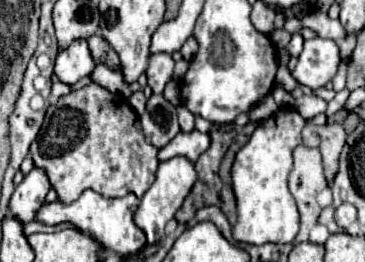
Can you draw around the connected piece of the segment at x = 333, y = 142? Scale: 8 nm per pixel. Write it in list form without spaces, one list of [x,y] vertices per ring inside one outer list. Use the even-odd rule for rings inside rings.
[[[326,124],[326,126],[318,126],[318,136],[320,136],[320,154],[324,160],[324,170],[326,170],[326,178],[328,182],[332,182],[336,170],[338,170],[338,156],[342,152],[346,134],[342,124]]]

